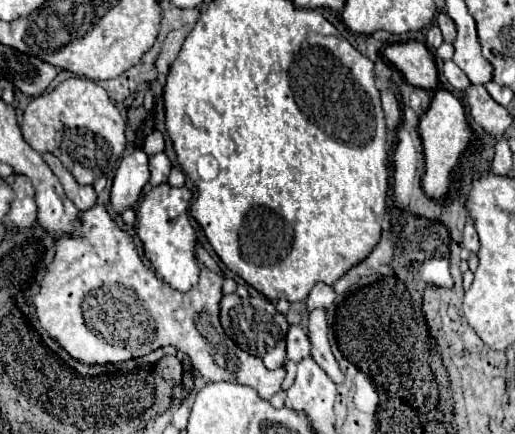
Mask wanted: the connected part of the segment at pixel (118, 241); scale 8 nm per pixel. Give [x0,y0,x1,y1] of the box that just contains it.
[31,205,285,399]

